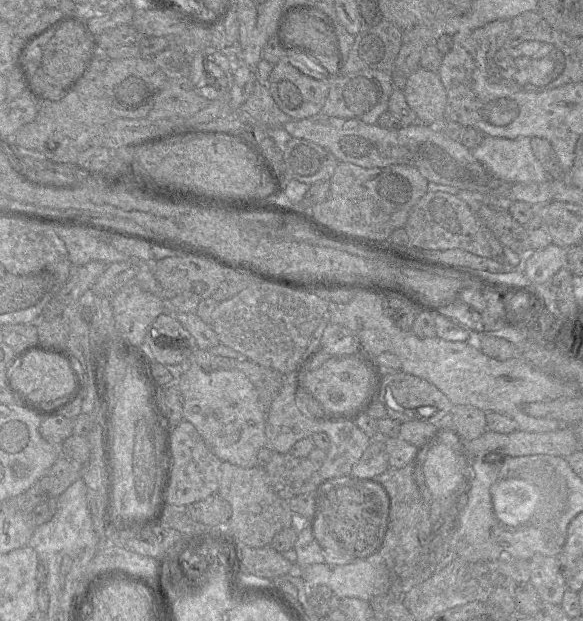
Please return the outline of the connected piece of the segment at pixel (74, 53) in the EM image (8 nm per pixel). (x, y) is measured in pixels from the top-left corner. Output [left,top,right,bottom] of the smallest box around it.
[29,22,90,97]

